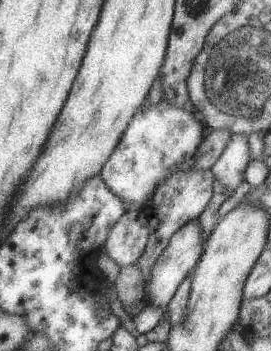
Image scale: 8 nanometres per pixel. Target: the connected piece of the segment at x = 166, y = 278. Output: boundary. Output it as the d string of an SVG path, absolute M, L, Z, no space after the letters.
M193 218L171 235L165 250L159 254L151 269L149 284L146 286L147 304L165 310L179 283L192 272L204 249L203 236L199 230L198 218Z

